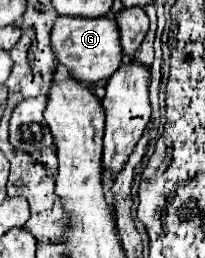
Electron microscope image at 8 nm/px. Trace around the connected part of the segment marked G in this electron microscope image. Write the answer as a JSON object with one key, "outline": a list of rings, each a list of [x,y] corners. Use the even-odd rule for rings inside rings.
{"outline":[[[58,17],[50,33],[50,45],[56,55],[56,61],[64,65],[76,81],[84,85],[106,81],[108,75],[112,75],[112,71],[116,71],[116,67],[122,63],[118,27],[112,17],[100,17],[100,19]]]}

